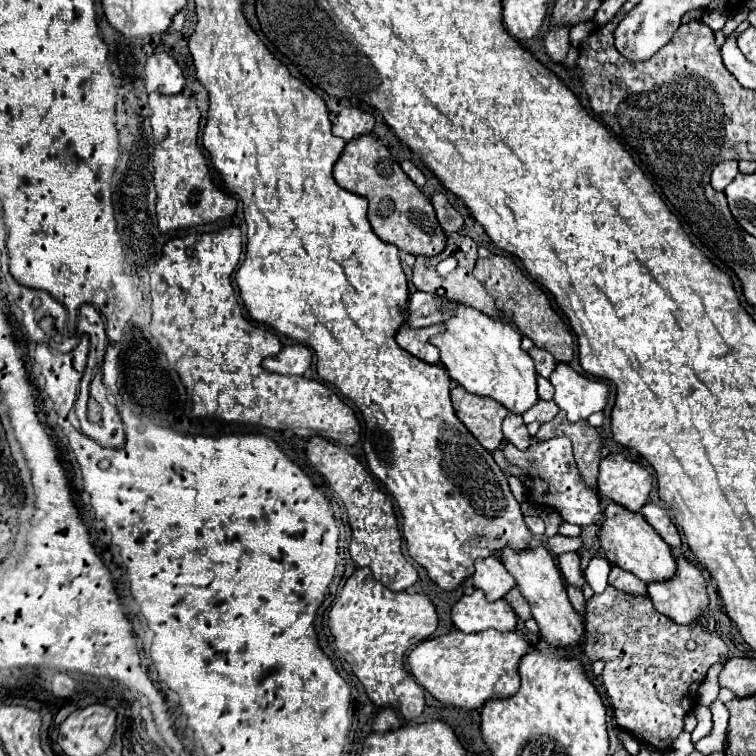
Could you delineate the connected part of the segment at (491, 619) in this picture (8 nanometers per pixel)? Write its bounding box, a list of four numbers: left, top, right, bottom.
[451,590,517,632]

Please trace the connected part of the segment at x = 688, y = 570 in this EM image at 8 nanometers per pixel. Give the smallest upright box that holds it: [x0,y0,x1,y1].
[647,554,709,624]

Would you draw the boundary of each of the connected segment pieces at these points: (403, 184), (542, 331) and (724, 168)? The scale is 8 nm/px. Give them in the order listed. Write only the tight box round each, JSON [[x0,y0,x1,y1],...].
[[333,134,447,256],[473,254,573,364],[711,162,739,190]]

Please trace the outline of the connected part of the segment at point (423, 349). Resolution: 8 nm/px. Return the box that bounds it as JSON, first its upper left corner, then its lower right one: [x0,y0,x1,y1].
[397,324,443,364]

